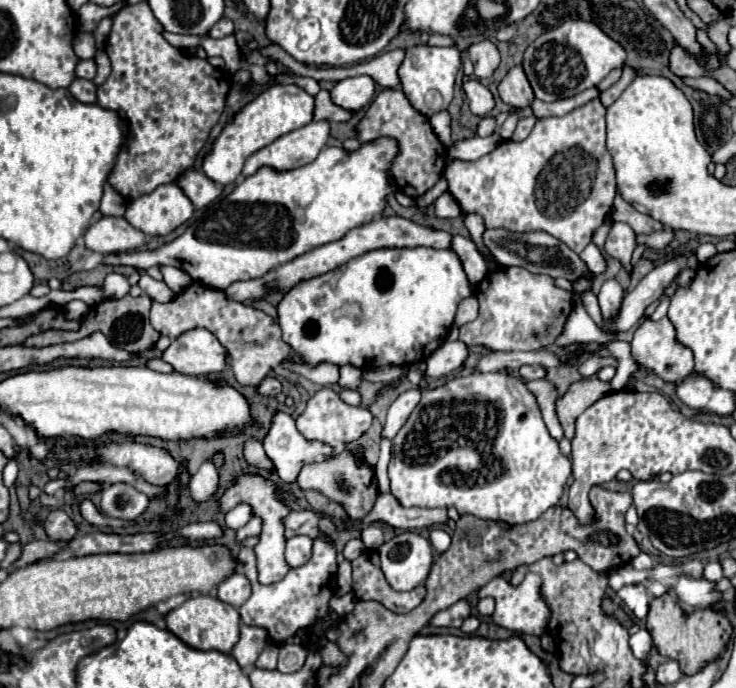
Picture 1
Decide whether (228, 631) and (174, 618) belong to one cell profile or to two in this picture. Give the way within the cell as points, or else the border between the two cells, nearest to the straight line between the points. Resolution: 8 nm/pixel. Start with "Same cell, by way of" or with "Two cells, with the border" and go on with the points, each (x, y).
Same cell, by way of (217, 618), (197, 619)

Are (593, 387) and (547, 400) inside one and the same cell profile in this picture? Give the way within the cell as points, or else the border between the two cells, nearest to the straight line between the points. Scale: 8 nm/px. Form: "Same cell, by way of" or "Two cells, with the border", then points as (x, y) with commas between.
Two cells, with the border (558, 396), (558, 399), (555, 401), (555, 409), (557, 417), (559, 418), (559, 423), (561, 424), (561, 427), (564, 431), (564, 437)

